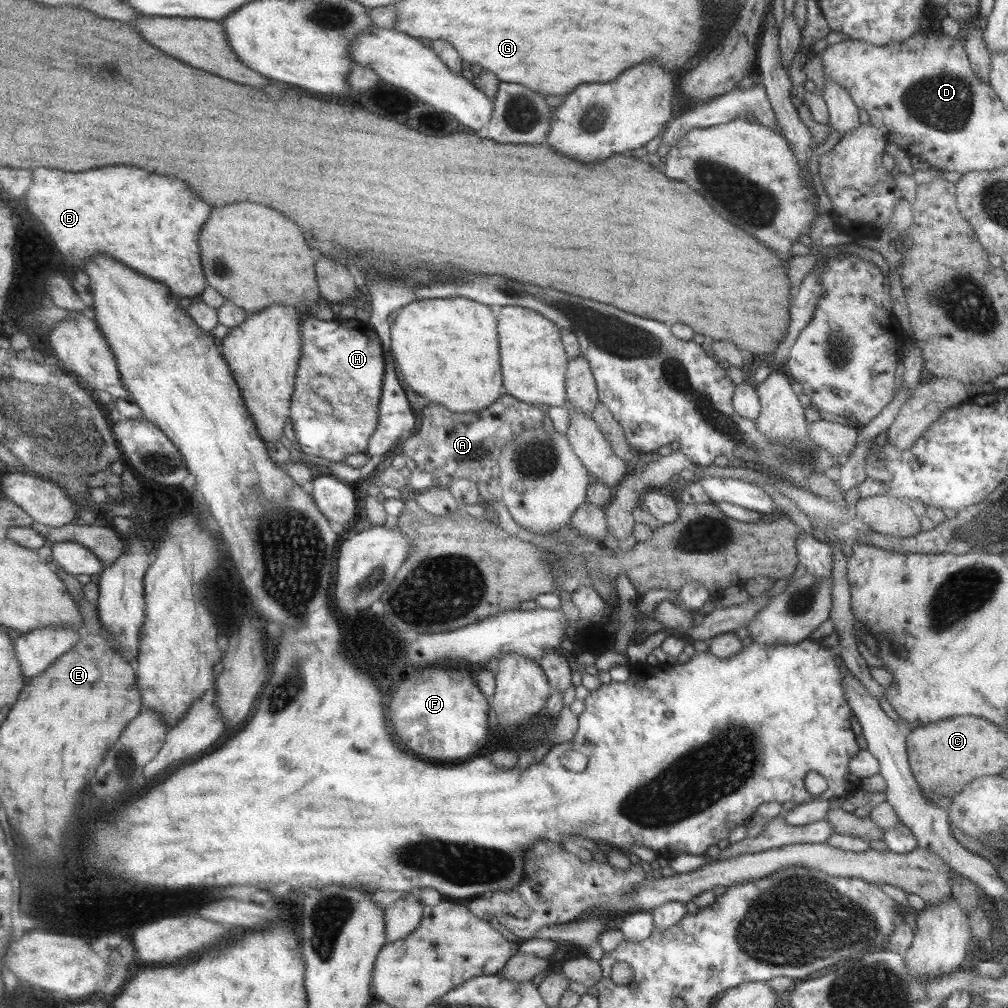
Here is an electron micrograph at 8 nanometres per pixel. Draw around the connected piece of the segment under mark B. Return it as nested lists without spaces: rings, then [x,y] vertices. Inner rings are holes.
[[[105,166],[87,172],[67,172],[57,168],[37,168],[33,188],[27,194],[31,212],[47,226],[55,244],[65,256],[75,256],[81,264],[93,254],[107,252],[121,262],[137,268],[141,274],[151,276],[169,287],[178,298],[199,296],[207,288],[207,278],[201,262],[201,230],[209,220],[213,206],[197,196],[187,182],[153,174],[137,166]]]

